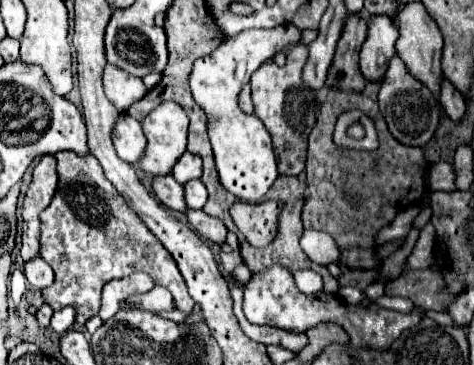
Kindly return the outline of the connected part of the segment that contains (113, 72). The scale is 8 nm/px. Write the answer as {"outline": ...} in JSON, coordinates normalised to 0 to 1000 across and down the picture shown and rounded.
{"outline":[[[234,173],[222,178],[217,195],[217,244],[226,271],[251,299],[268,299],[285,277],[293,277],[306,260],[306,233],[297,216],[255,195],[251,184],[238,184]]]}

